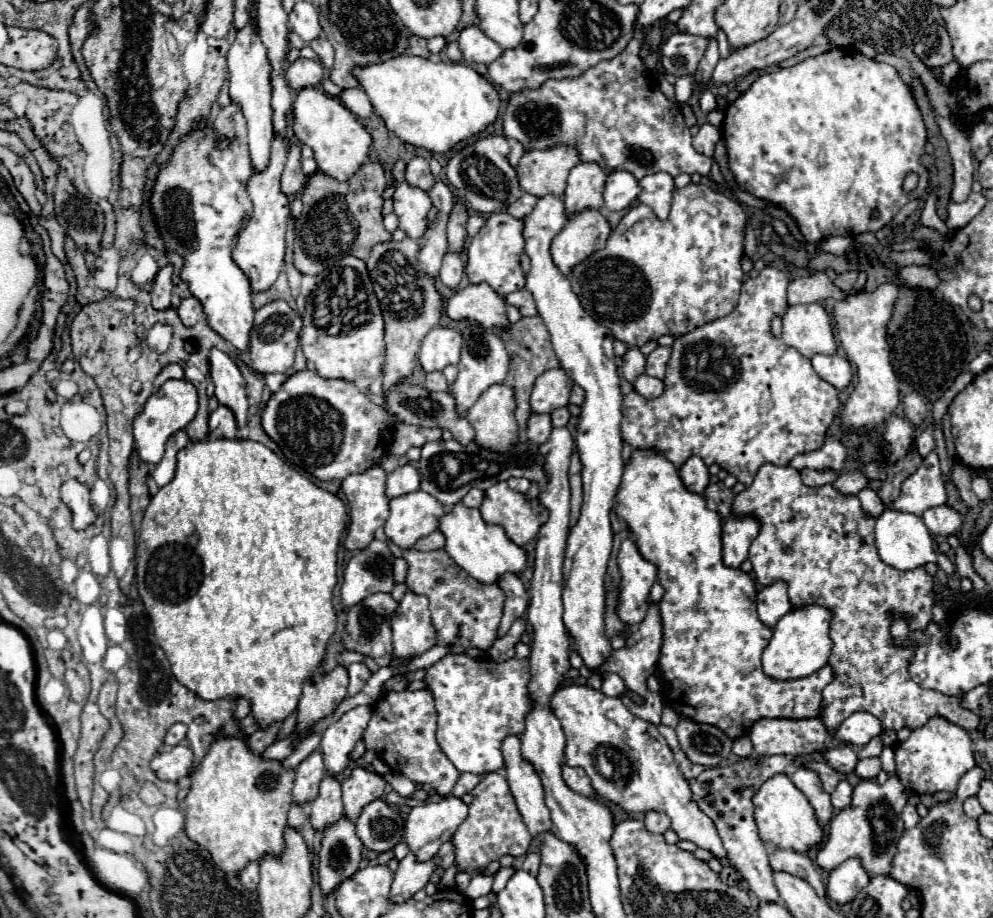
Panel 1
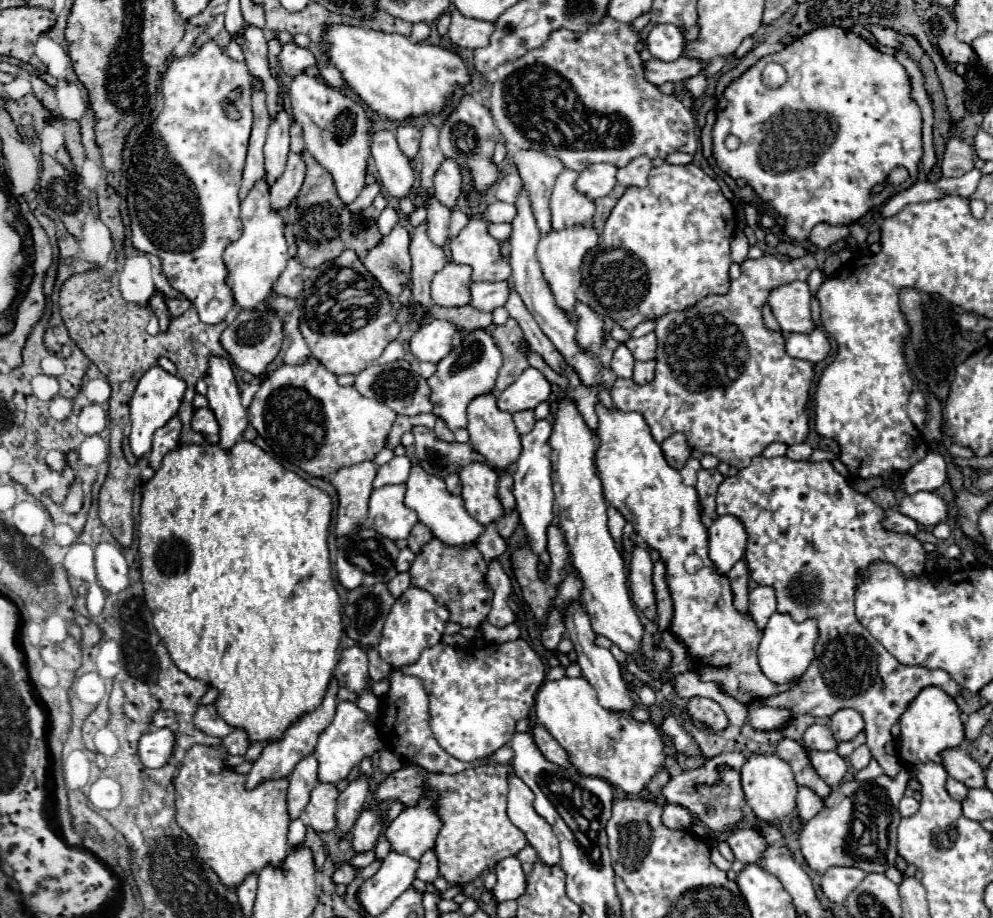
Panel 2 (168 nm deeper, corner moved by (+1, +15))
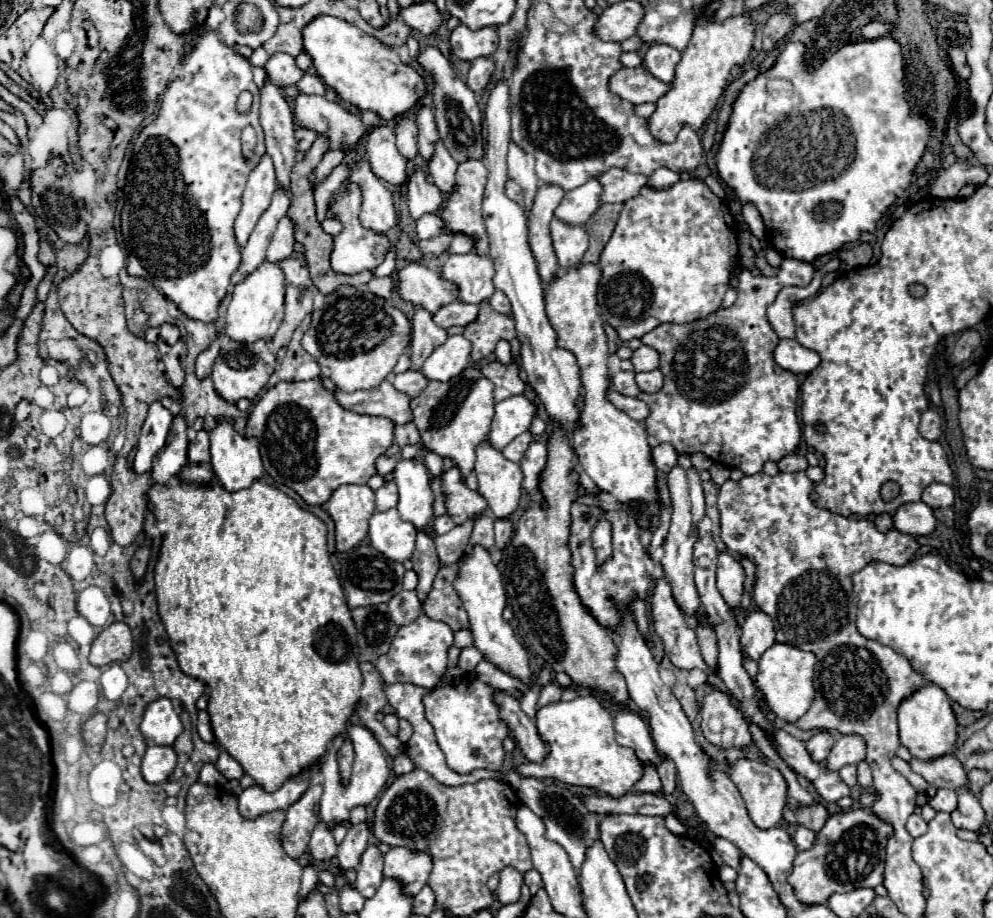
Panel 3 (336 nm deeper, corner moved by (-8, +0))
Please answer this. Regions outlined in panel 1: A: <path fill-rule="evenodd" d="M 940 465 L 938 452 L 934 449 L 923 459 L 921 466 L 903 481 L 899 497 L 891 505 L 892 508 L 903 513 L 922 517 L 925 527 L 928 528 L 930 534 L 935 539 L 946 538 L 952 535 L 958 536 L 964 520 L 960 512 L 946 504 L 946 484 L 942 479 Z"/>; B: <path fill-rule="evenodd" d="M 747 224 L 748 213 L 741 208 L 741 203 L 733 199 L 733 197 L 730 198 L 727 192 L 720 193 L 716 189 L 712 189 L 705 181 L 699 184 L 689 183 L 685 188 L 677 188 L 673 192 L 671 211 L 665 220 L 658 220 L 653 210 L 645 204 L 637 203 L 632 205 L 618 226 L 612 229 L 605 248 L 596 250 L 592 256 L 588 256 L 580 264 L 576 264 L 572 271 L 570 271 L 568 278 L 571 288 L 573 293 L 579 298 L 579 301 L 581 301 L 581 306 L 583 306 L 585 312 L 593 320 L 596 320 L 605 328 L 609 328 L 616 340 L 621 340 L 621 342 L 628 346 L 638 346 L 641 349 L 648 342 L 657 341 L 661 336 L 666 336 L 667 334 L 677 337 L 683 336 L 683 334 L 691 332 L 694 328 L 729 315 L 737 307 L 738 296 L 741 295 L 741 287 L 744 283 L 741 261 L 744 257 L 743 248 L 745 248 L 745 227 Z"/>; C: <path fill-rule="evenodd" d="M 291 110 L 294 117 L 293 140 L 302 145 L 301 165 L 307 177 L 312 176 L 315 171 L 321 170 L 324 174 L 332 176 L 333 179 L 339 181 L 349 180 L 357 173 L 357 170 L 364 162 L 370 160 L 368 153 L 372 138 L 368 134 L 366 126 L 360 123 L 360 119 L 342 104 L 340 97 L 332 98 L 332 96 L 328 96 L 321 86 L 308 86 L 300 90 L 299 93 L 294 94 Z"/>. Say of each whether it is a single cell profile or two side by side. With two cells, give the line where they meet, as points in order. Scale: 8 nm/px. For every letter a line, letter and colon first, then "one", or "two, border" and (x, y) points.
A: two, border (945, 503), (929, 507), (922, 516)
B: one
C: two, border (302, 145), (306, 145), (312, 151), (318, 169)

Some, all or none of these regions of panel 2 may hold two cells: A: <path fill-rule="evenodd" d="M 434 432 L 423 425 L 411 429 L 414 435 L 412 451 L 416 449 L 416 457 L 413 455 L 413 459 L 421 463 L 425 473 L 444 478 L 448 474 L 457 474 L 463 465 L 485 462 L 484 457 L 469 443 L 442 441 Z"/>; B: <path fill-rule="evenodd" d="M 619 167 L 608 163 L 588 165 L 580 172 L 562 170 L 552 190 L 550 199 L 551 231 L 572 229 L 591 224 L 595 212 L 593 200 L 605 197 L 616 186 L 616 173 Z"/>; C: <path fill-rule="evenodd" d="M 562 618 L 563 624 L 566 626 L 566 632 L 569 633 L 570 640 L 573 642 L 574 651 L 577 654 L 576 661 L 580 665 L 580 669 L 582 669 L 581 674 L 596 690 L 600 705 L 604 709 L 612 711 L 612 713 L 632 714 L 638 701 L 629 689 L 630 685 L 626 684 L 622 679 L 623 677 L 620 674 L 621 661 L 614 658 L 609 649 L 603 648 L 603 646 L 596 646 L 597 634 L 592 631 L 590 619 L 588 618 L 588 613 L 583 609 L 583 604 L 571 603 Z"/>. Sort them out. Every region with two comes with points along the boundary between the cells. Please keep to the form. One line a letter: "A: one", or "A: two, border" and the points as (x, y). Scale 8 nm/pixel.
A: one
B: two, border (579, 172), (575, 178), (574, 187), (592, 200)
C: one

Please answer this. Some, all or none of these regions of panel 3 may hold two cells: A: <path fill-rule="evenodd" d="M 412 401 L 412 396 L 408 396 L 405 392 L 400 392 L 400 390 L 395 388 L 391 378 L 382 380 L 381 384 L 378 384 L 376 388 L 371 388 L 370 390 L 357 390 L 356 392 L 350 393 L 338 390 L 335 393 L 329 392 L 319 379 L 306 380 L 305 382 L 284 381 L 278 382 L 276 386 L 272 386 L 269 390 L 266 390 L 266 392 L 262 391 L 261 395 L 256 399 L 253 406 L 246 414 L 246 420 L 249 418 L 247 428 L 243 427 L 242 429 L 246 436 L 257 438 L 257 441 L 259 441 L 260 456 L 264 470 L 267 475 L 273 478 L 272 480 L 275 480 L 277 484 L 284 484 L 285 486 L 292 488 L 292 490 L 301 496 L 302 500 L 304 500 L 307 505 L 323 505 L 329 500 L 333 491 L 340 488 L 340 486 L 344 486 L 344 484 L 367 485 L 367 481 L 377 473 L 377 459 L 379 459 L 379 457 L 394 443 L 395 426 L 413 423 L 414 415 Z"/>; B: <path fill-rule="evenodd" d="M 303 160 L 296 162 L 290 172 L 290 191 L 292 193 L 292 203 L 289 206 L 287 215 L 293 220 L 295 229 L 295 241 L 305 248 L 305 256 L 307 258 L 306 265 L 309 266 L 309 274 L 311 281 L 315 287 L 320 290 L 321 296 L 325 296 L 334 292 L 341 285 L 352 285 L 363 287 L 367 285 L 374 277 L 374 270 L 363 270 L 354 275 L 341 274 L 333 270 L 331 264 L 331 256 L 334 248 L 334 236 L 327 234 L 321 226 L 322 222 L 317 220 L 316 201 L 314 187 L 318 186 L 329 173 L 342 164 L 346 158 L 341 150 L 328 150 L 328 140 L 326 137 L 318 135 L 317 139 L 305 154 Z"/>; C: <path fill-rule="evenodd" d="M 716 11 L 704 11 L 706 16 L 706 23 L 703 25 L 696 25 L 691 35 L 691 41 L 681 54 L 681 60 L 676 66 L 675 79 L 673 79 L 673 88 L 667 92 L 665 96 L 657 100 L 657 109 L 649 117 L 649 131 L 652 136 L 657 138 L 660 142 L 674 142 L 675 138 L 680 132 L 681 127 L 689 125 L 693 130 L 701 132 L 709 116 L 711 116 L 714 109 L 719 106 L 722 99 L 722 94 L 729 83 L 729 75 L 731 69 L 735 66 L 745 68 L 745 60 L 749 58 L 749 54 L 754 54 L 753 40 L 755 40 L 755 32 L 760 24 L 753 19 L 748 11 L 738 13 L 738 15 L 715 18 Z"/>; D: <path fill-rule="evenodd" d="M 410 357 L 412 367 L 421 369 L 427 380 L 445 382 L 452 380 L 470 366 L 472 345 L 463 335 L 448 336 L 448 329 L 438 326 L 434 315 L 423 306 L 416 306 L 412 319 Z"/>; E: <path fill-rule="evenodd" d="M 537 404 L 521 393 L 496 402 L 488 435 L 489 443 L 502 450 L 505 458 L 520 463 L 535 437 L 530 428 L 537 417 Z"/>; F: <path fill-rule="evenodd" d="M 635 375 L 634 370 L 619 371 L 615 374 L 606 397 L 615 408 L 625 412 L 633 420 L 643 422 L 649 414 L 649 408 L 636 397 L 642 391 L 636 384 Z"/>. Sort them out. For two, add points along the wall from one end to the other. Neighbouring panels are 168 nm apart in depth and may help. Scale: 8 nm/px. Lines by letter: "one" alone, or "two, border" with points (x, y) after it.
A: two, border (334, 393), (336, 401), (340, 405), (360, 413), (389, 417), (396, 424)
B: two, border (328, 150), (314, 168), (311, 176), (311, 182), (314, 186)
C: one
D: two, border (448, 336), (443, 343), (440, 343), (429, 353), (421, 368)
E: two, border (529, 431), (527, 430), (517, 435), (503, 450)
F: two, border (611, 386), (624, 395), (635, 397)

